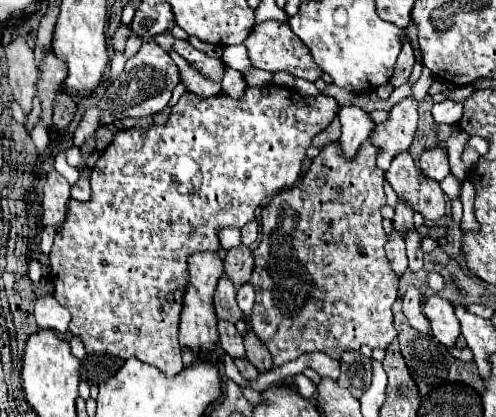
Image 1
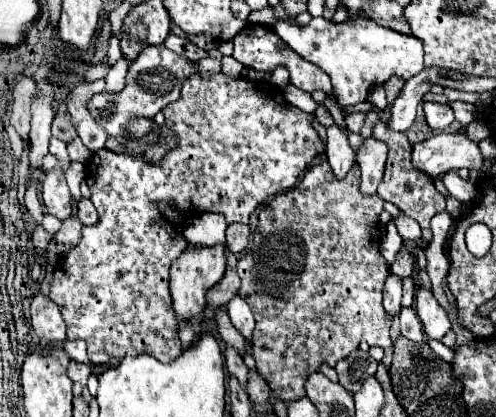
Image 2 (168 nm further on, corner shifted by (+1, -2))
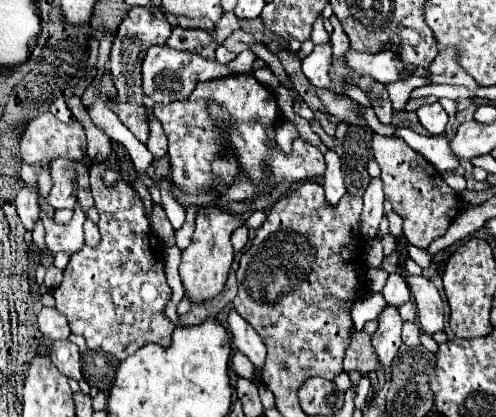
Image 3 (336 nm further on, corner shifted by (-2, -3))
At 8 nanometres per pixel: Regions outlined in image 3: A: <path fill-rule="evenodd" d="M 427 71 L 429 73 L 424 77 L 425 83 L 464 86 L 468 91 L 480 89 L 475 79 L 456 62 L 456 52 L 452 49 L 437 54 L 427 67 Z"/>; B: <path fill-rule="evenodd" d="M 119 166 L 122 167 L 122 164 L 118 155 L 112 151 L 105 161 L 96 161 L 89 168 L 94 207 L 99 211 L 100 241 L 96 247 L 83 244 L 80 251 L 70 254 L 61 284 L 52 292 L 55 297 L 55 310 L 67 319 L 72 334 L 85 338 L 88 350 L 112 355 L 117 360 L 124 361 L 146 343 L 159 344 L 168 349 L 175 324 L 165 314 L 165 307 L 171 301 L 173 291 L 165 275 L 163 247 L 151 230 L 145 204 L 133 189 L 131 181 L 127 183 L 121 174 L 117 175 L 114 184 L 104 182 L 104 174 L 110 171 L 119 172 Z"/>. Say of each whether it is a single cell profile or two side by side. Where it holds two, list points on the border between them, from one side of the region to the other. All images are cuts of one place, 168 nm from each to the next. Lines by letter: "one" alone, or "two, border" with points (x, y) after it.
A: one
B: one

